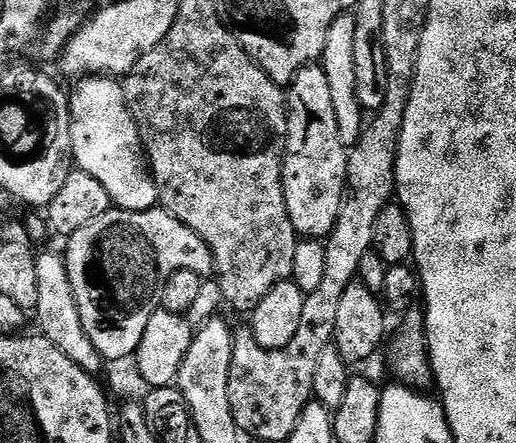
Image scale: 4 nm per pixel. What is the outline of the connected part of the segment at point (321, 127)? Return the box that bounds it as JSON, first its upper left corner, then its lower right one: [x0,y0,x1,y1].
[283,65,350,240]

